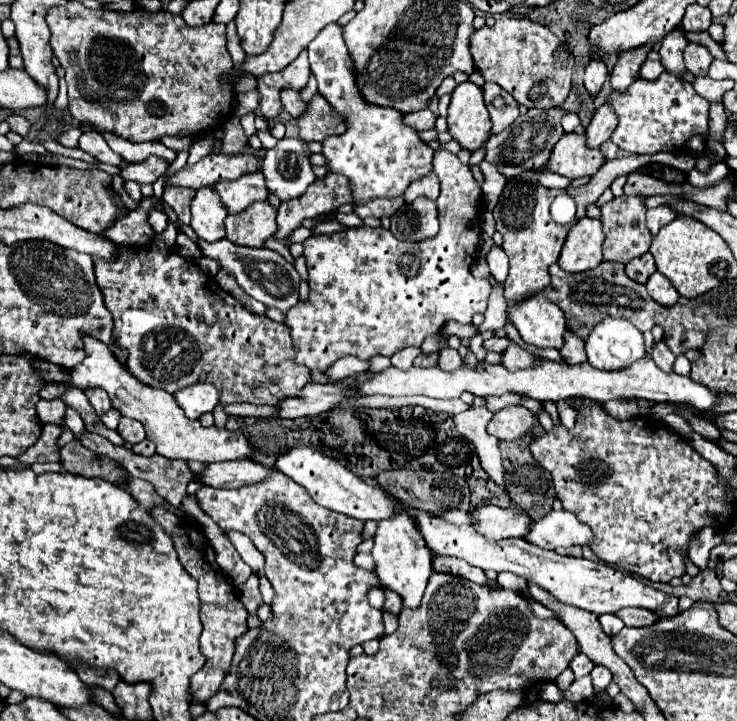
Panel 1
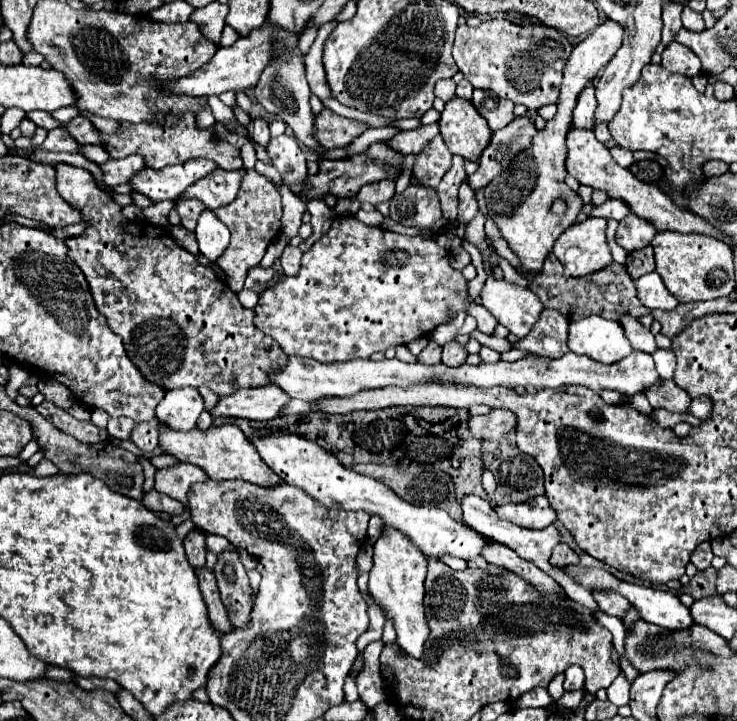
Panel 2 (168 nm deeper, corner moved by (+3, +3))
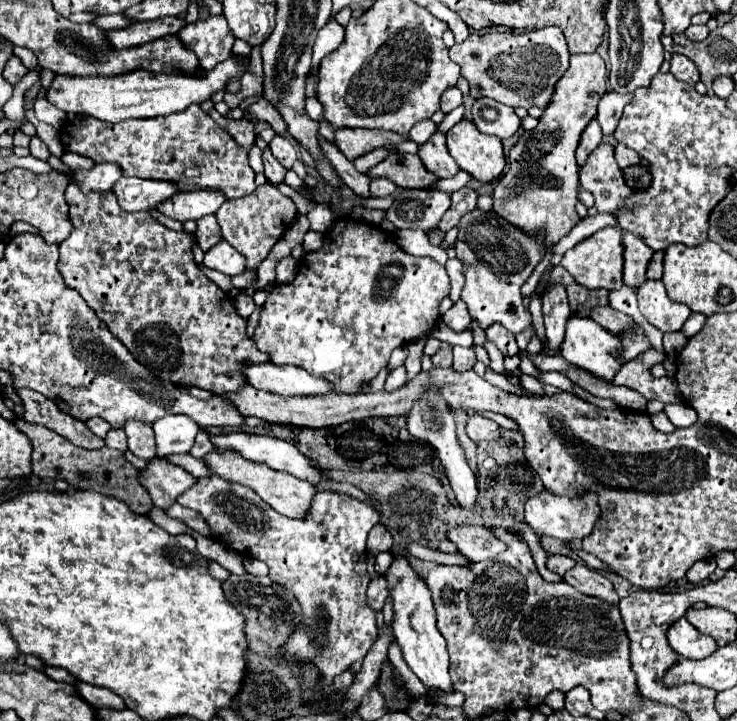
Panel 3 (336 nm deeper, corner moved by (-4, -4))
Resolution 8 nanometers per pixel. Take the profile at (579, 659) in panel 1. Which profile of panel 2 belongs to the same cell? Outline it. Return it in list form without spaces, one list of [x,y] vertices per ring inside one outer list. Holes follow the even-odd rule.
[[[572,665],[564,673],[564,691],[578,691],[584,689],[584,673],[578,665]]]

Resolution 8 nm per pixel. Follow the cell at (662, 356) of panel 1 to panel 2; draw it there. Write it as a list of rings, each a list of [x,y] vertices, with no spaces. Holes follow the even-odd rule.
[[[622,315],[618,319],[618,323],[624,327],[624,333],[628,337],[628,341],[632,343],[632,347],[636,351],[644,351],[644,353],[654,353],[656,351],[656,343],[654,343],[654,335],[650,329],[642,327],[642,323],[632,317],[632,315]]]

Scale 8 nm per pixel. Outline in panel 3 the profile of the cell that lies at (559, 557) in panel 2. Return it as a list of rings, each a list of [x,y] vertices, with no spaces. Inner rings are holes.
[[[555,554],[555,556],[549,556],[549,558],[547,558],[547,568],[549,568],[551,572],[559,574],[559,576],[565,576],[565,572],[567,572],[571,566],[575,566],[575,564],[577,564],[577,562],[575,562],[573,558],[561,556],[561,554]]]

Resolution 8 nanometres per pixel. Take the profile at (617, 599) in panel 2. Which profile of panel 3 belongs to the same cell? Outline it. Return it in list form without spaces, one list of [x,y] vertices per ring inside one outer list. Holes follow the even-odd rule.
[[[577,564],[563,576],[563,580],[567,584],[571,584],[573,588],[577,588],[579,592],[583,592],[587,596],[595,596],[607,604],[619,604],[619,600],[621,600],[613,588],[613,582],[609,578],[605,578],[601,572],[591,570],[587,566]]]

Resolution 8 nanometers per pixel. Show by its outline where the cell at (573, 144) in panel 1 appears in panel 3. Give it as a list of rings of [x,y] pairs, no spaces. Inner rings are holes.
[[[601,142],[581,166],[581,186],[593,194],[597,212],[611,212],[625,208],[625,202],[635,194],[623,180],[623,172],[613,158],[613,146]]]

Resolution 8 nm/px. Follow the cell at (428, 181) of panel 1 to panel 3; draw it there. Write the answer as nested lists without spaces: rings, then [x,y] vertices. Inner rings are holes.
[[[435,132],[429,142],[425,142],[419,150],[419,158],[423,160],[425,168],[433,172],[437,178],[451,178],[459,172],[457,162],[451,158],[445,146],[445,134]]]

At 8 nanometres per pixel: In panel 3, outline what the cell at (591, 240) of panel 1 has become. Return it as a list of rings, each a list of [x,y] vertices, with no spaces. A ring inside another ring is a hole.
[[[603,228],[565,252],[561,266],[585,288],[617,290],[623,286],[623,244],[619,228]]]

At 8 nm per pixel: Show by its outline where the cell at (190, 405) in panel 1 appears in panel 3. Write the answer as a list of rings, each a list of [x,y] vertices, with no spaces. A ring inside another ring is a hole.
[[[163,416],[153,424],[157,438],[157,456],[169,454],[187,454],[195,444],[199,426],[189,416]]]

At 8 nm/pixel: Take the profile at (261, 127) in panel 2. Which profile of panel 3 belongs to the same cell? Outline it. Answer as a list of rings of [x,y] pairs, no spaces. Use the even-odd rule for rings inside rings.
[[[269,146],[263,150],[263,164],[265,164],[265,176],[267,176],[267,180],[269,180],[271,184],[283,182],[287,170],[275,160],[275,156],[271,154],[271,148],[269,148]]]

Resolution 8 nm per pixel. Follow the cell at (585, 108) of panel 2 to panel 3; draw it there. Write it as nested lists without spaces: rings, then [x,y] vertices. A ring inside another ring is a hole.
[[[597,118],[591,120],[591,124],[587,124],[587,128],[583,130],[583,136],[579,140],[579,146],[577,146],[577,162],[579,166],[585,162],[585,158],[597,148],[597,144],[603,142],[603,134],[601,134],[601,126],[597,122]]]

